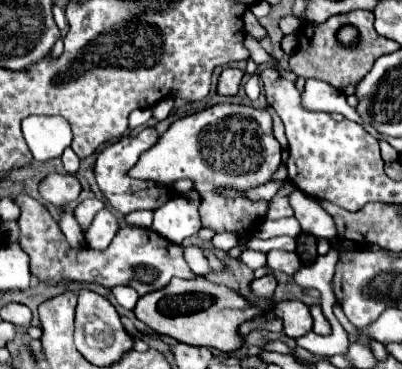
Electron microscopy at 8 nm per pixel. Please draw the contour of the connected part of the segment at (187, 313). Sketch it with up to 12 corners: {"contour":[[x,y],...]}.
{"contour":[[203,276],[173,278],[133,312],[163,336],[237,350],[263,314]]}

